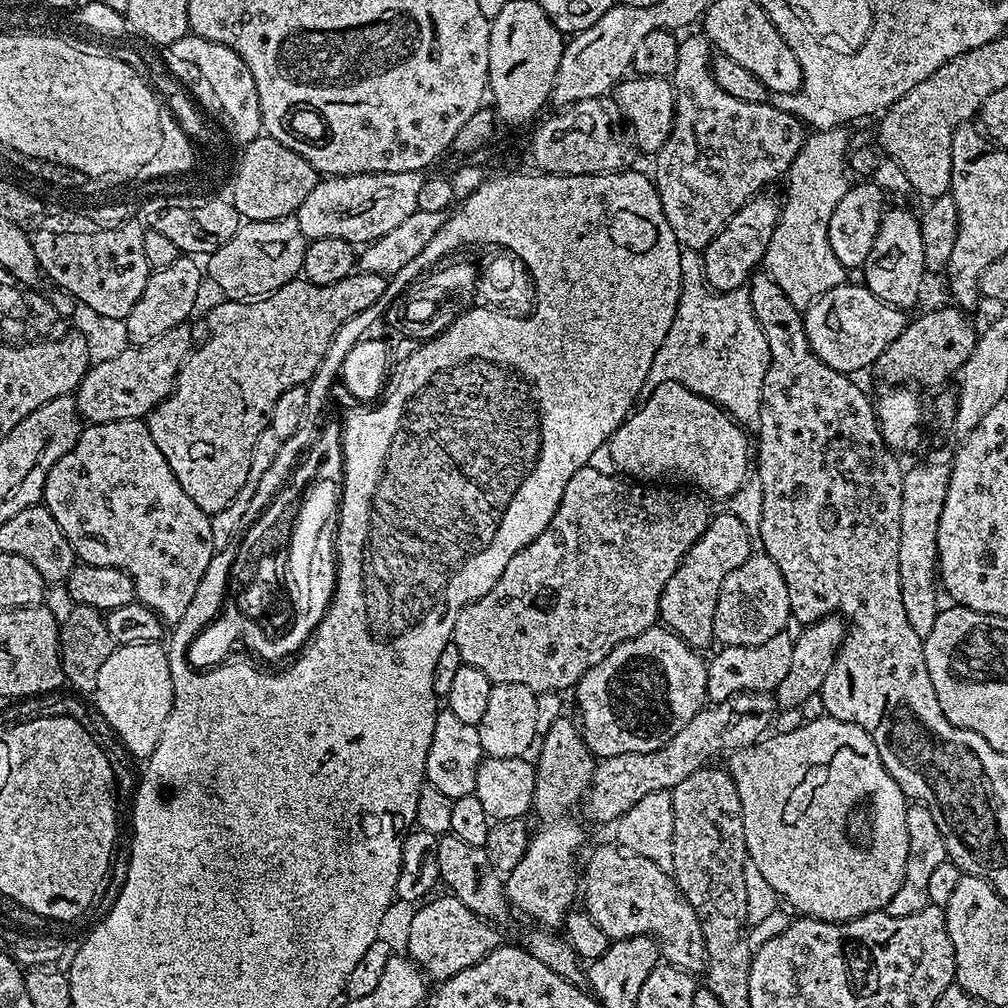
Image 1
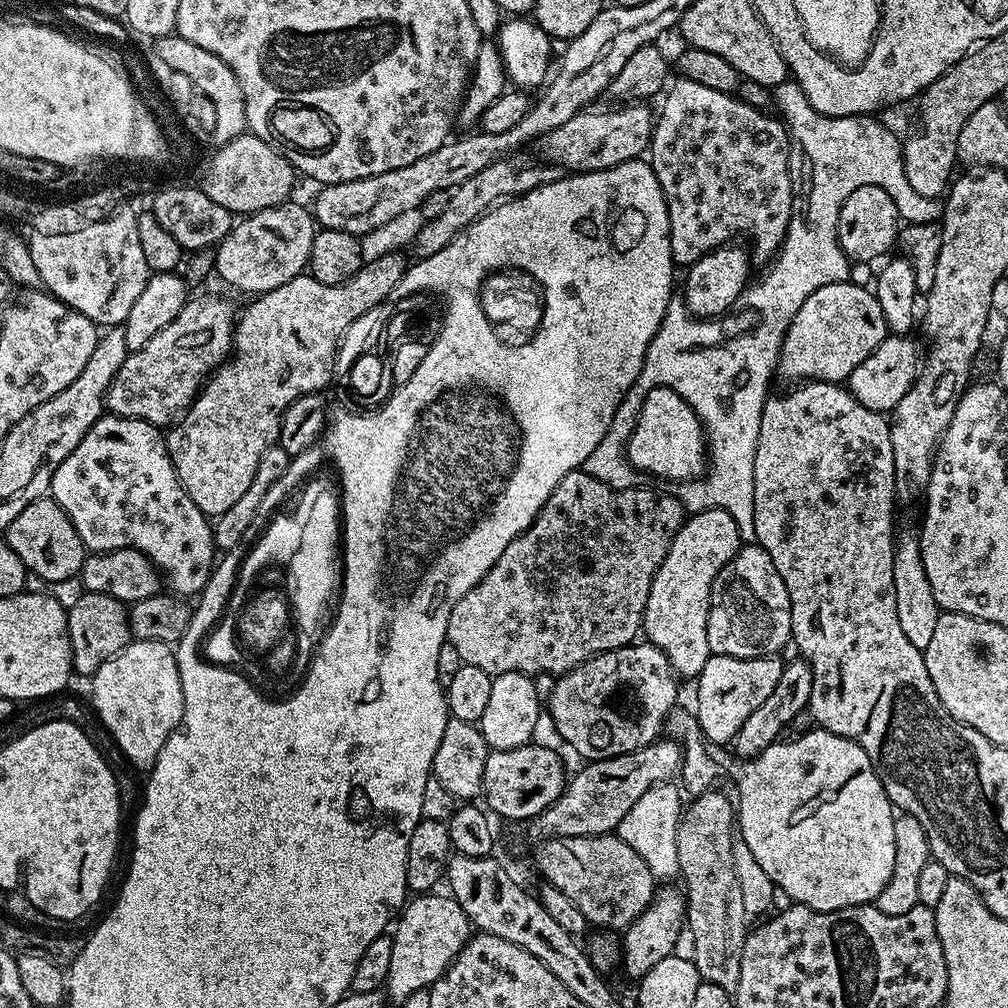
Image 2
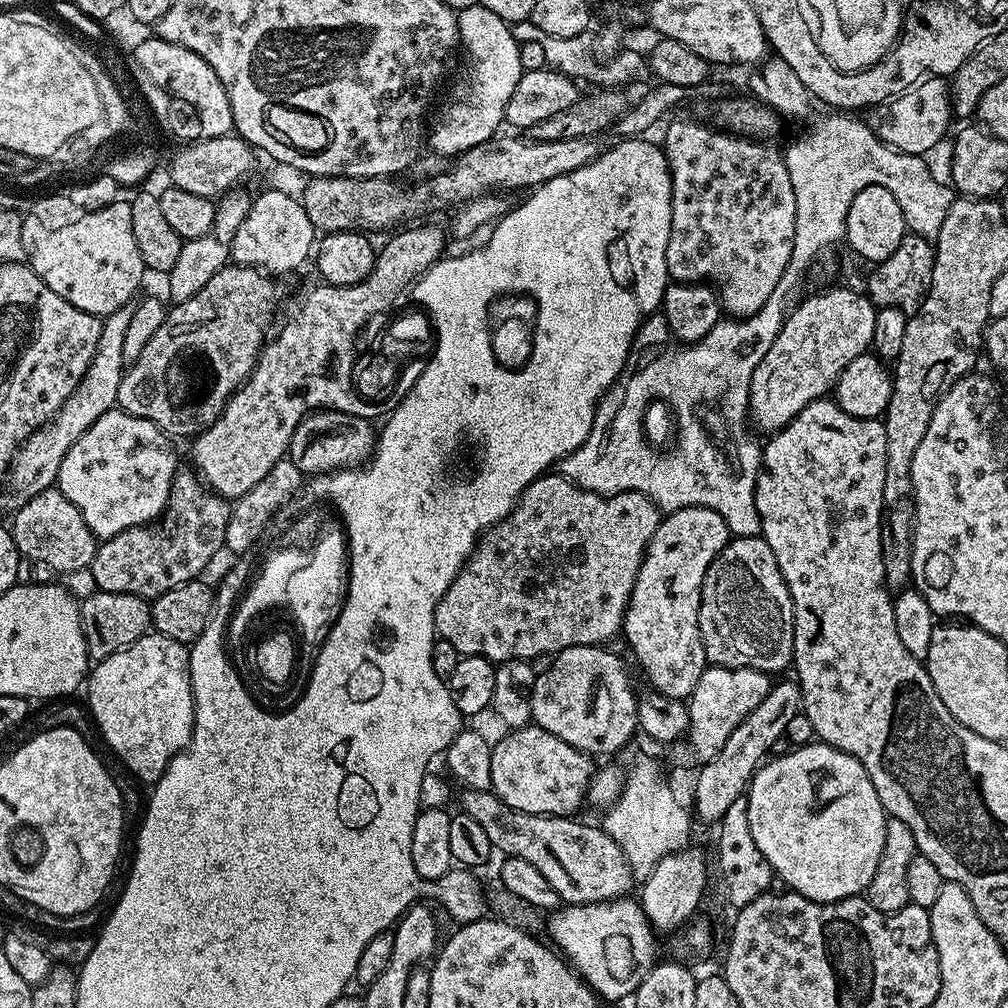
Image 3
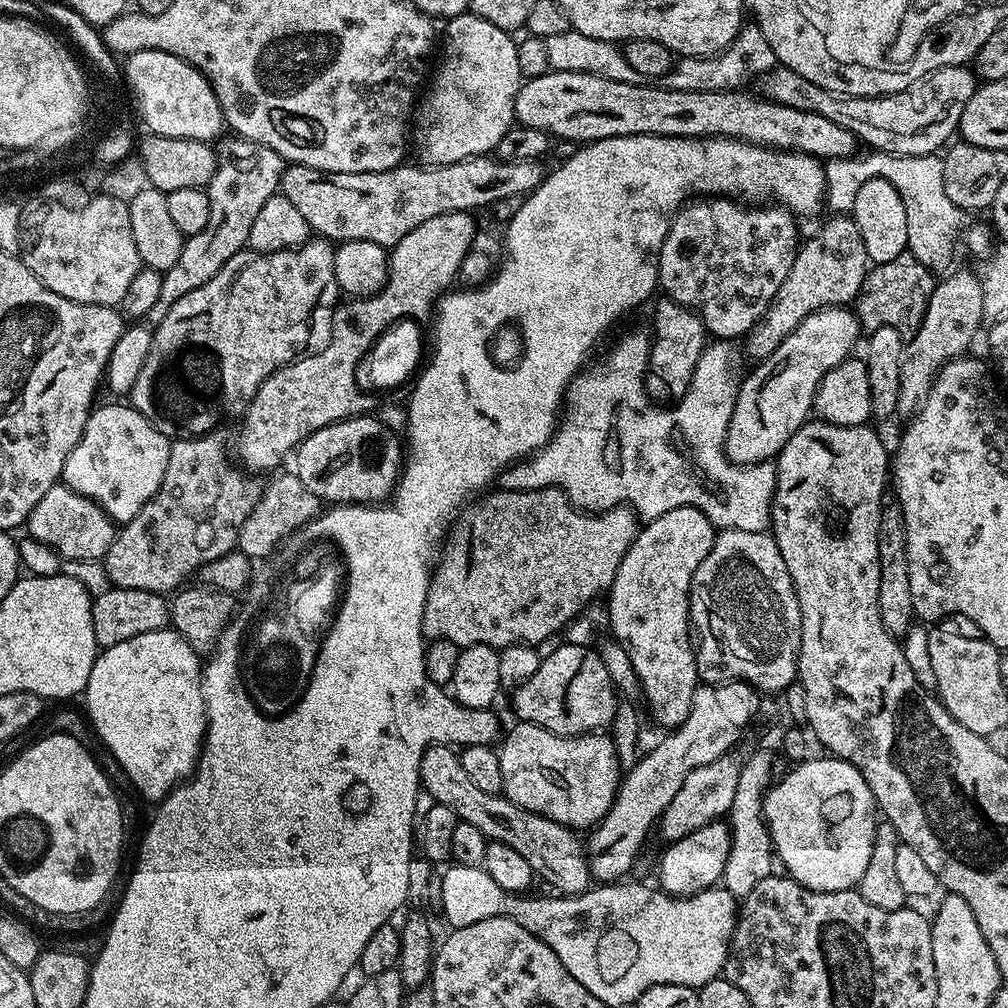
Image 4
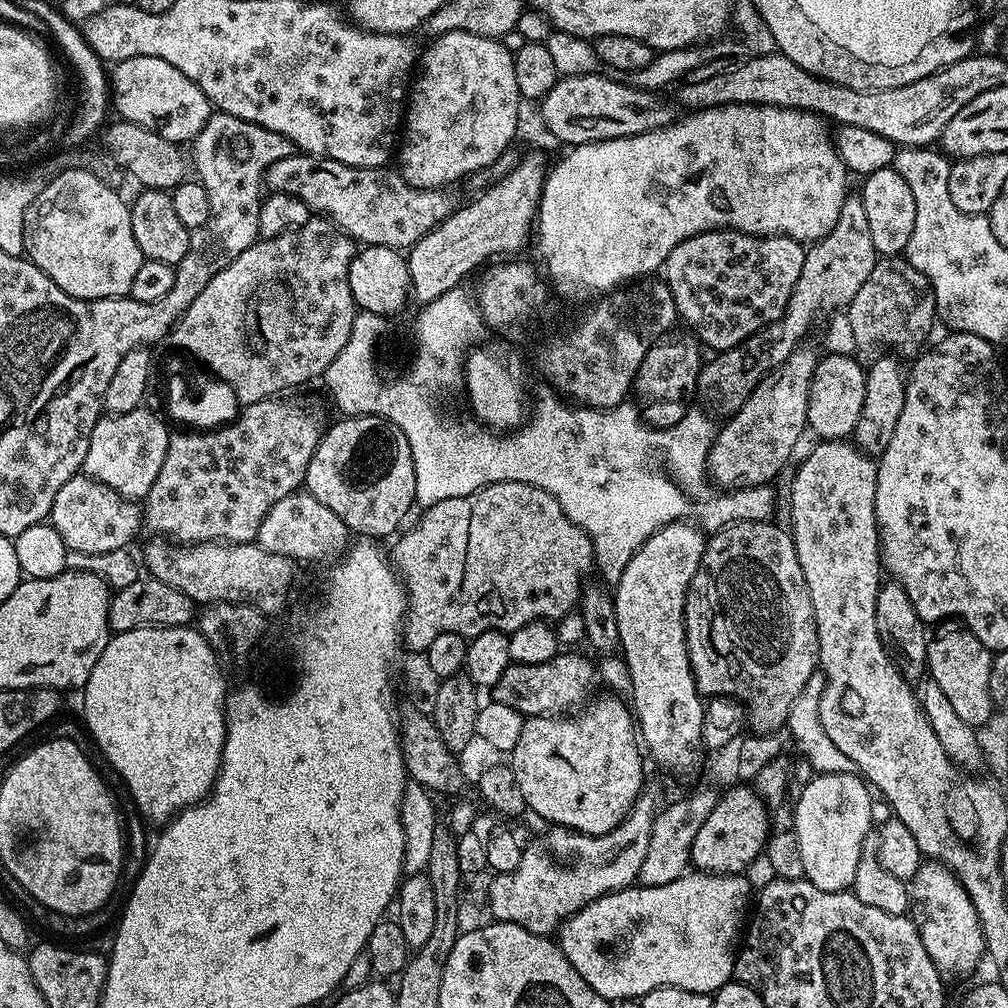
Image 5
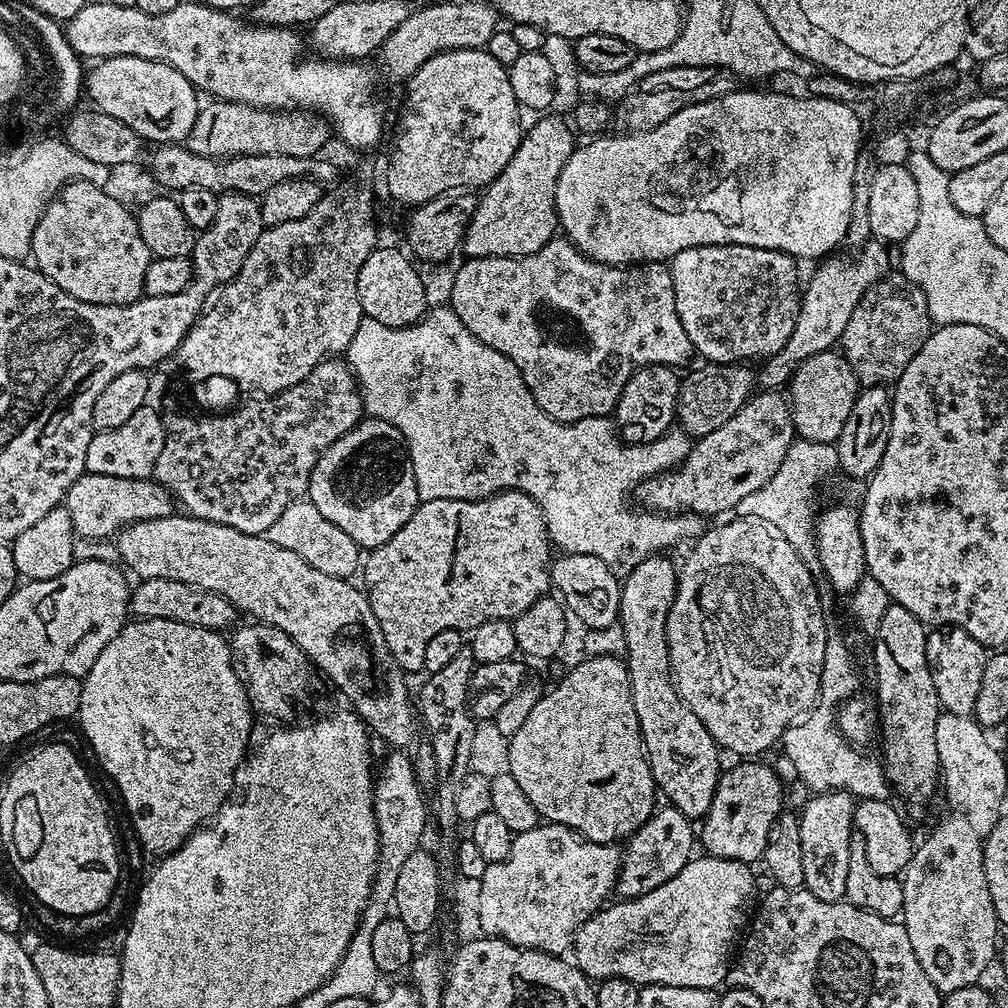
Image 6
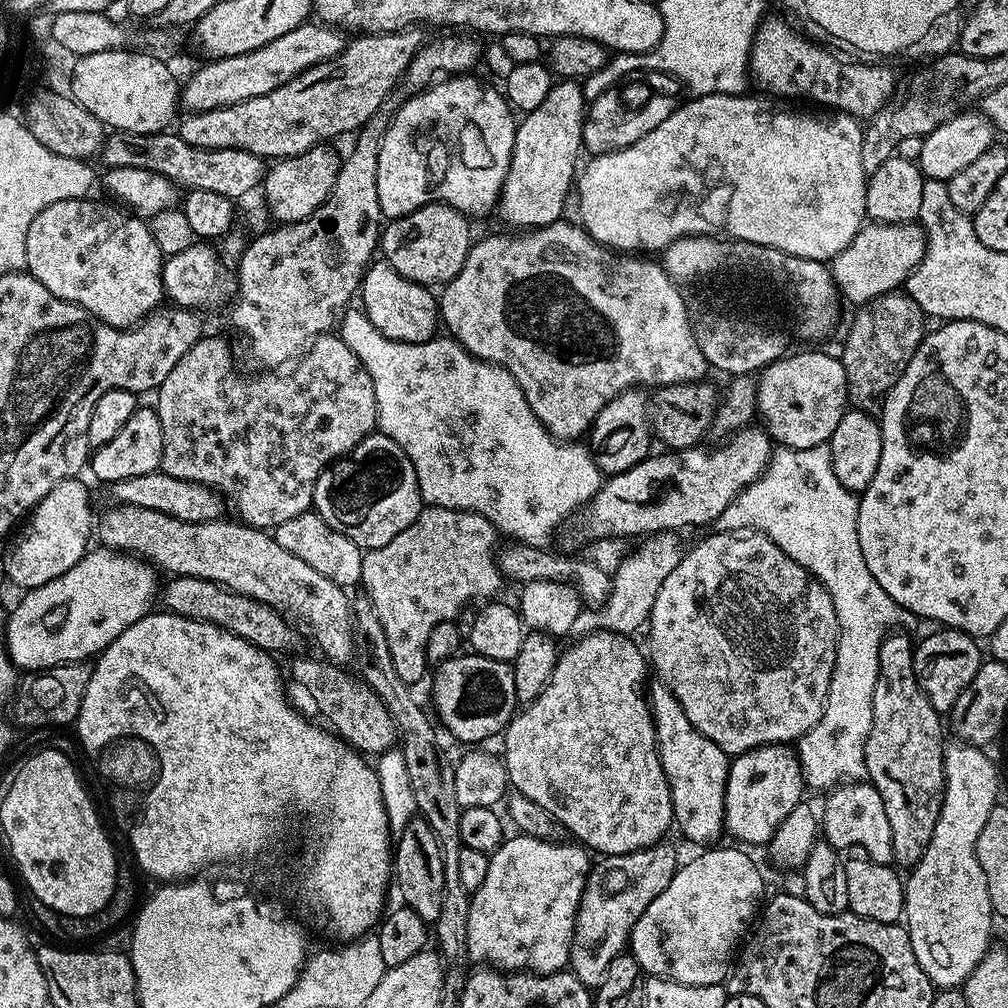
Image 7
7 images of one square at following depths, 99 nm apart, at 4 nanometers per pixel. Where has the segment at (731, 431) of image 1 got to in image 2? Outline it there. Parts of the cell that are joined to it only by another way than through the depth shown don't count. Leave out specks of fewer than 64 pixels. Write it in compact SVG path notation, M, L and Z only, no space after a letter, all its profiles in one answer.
M651 388L642 402L642 410L636 419L634 430L628 439L626 449L628 460L637 473L649 472L652 476L661 476L664 480L695 480L704 475L706 471L706 437L704 427L700 425L698 414L690 410L690 406L681 396L674 394L669 388Z

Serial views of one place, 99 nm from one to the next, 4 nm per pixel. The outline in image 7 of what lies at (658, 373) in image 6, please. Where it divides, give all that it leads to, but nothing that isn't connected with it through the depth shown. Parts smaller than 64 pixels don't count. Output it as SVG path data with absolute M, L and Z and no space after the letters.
M643 387L627 388L622 394L610 398L598 414L596 423L590 429L590 447L601 473L615 474L638 466L650 454L650 396Z

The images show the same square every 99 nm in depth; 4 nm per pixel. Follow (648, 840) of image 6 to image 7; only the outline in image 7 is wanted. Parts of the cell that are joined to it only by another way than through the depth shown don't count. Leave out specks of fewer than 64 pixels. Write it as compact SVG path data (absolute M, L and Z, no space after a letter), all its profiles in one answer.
M668 842L652 844L649 848L643 848L630 854L618 854L617 856L606 856L599 861L601 864L591 869L588 879L584 881L584 893L580 910L576 915L576 934L572 939L572 953L568 959L570 970L590 990L599 988L602 978L606 978L606 970L610 970L610 962L621 955L629 947L630 937L638 918L670 886L678 867L676 852L668 845Z

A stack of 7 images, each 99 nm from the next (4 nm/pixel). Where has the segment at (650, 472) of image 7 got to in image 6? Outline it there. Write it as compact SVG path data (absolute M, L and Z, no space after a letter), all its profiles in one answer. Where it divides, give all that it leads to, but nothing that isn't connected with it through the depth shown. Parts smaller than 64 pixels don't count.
M757 391L730 422L699 437L680 467L643 480L634 496L640 499L641 509L661 514L695 512L697 516L711 518L731 508L739 509L742 498L754 494L754 490L762 490L778 474L778 466L782 466L782 458L786 458L793 439L792 410L785 393Z

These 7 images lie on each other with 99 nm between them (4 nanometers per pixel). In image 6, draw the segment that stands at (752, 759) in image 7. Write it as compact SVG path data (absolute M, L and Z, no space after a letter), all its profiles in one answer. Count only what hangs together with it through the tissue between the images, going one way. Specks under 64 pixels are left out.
M736 762L736 765L733 766L732 769L725 771L723 775L720 777L720 781L718 782L718 786L714 790L714 802L710 804L710 810L708 811L708 815L703 817L702 825L704 824L704 829L699 829L698 836L704 839L704 848L703 851L707 853L709 856L717 856L718 858L726 858L727 860L737 860L738 862L742 862L743 864L747 864L749 866L755 865L755 860L759 861L761 857L764 855L764 851L767 849L768 844L768 836L771 834L772 827L775 825L775 820L779 818L782 809L786 804L786 788L782 783L780 785L780 776L775 772L774 769L771 768L768 764L756 764L760 762Z

